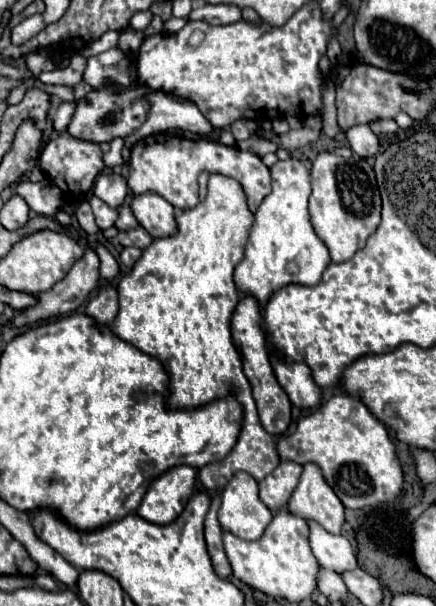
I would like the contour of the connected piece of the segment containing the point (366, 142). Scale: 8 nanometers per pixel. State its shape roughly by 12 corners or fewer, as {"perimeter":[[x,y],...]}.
{"perimeter":[[367,124],[347,130],[347,142],[361,158],[379,152],[379,140]]}

